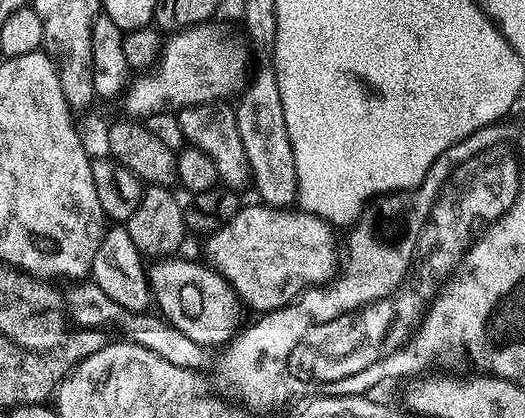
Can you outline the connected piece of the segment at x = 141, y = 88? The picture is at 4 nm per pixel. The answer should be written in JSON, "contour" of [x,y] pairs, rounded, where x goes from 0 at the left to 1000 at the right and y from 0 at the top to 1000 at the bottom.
{"contour":[[[404,60],[352,65],[322,93],[293,158],[261,177],[234,220],[238,278],[280,289],[301,270],[341,270],[349,256],[419,242],[419,222],[427,242],[438,232],[438,213],[453,203],[453,189],[469,189],[463,127],[432,103]]]}

